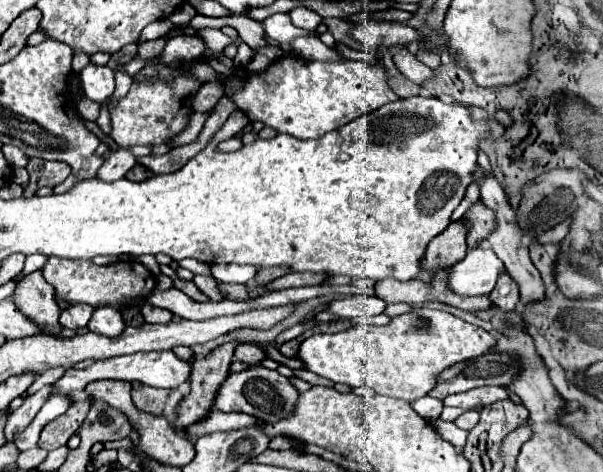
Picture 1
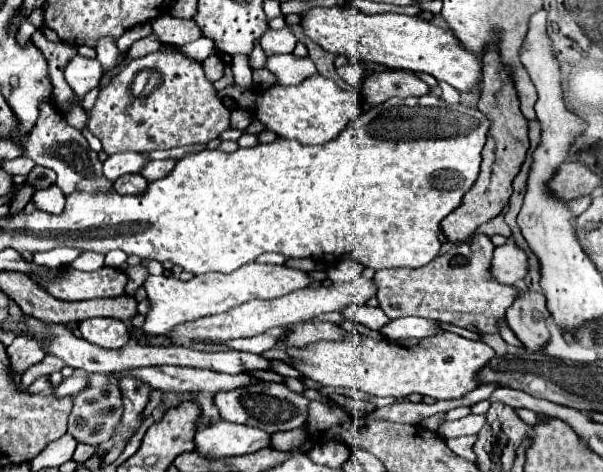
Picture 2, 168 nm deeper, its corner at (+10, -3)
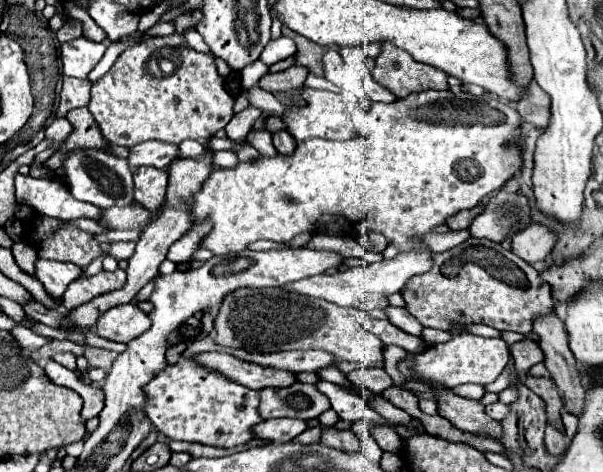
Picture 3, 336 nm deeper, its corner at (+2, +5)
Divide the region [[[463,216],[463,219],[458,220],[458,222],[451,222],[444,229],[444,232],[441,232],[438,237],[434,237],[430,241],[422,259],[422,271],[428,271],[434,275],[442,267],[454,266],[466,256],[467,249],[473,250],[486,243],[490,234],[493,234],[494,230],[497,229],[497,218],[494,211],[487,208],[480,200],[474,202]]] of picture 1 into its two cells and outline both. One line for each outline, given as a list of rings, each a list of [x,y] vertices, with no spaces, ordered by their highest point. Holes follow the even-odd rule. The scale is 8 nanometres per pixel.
[[[480,200],[474,202],[463,216],[466,223],[469,223],[467,249],[473,250],[486,243],[490,234],[497,229],[494,211],[487,208]]]
[[[465,219],[451,222],[444,232],[434,237],[426,247],[421,263],[421,270],[432,275],[442,267],[452,267],[462,260],[467,253],[467,235],[469,223]]]

